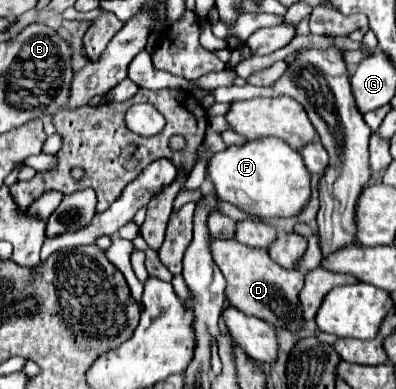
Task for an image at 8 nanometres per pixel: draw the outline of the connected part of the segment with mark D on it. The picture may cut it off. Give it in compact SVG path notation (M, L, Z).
M211 239L209 249L217 267L225 275L225 281L227 281L225 297L233 307L243 311L245 315L255 315L259 319L265 319L271 325L289 327L289 329L297 329L303 325L301 305L297 299L303 283L301 271L285 269L277 265L267 255L265 249L245 247L235 239Z

